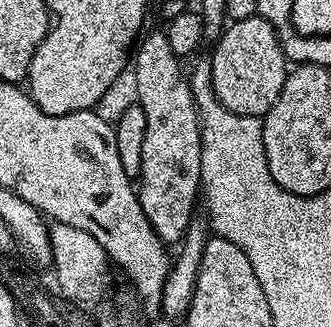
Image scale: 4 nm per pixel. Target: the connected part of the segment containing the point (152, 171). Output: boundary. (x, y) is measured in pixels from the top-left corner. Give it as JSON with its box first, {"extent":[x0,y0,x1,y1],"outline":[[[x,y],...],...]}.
{"extent":[131,29,202,245],"outline":[[[158,29],[148,34],[146,32],[142,39],[138,42],[133,55],[133,64],[131,67],[131,73],[133,71],[135,75],[135,91],[137,93],[137,103],[144,113],[146,119],[145,137],[143,139],[143,149],[141,150],[141,170],[139,172],[139,182],[136,184],[137,196],[139,201],[143,205],[143,213],[147,213],[147,221],[151,221],[151,227],[155,229],[155,233],[161,238],[162,243],[166,245],[180,244],[187,225],[195,217],[195,211],[193,206],[199,203],[199,192],[201,191],[201,173],[202,173],[202,143],[201,143],[201,124],[198,121],[197,103],[194,101],[193,94],[190,91],[190,85],[185,72],[181,69],[182,63],[174,50],[171,49],[171,43],[167,39],[167,35],[164,30]]]}

